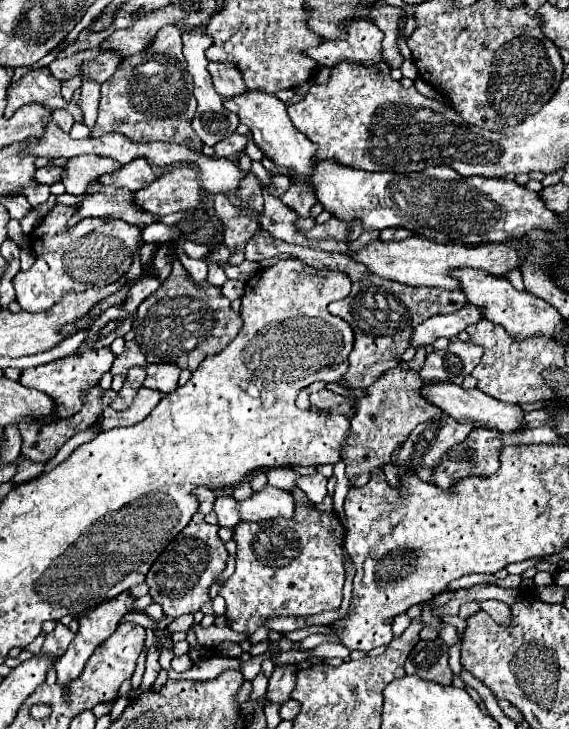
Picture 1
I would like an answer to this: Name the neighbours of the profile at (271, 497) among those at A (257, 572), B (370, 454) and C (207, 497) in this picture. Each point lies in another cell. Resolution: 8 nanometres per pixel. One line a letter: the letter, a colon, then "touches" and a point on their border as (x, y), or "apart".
A: touches (275, 517)
B: apart
C: apart

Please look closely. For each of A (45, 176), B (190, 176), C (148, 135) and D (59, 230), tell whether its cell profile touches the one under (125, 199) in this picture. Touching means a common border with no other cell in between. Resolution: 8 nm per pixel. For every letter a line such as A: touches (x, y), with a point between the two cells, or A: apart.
A: apart
B: touches (143, 207)
C: apart
D: touches (101, 217)

